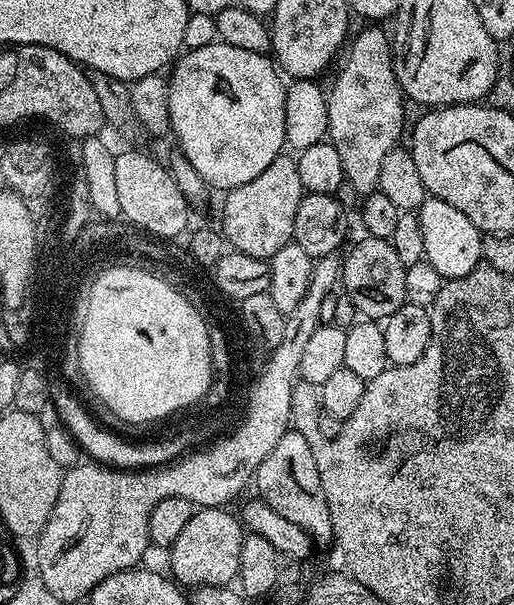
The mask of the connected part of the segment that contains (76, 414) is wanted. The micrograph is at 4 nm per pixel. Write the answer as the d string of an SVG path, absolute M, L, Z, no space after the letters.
M54 386L49 390L49 407L55 410L55 415L60 426L79 443L79 447L83 450L84 456L90 457L98 464L106 464L108 467L124 468L124 469L140 469L148 467L162 467L164 464L170 463L172 460L178 459L177 452L186 446L189 442L186 434L180 438L176 438L174 442L161 442L160 438L156 438L151 443L130 443L127 439L122 439L114 430L109 432L87 412L87 407L74 395L72 388L63 388L62 386Z

